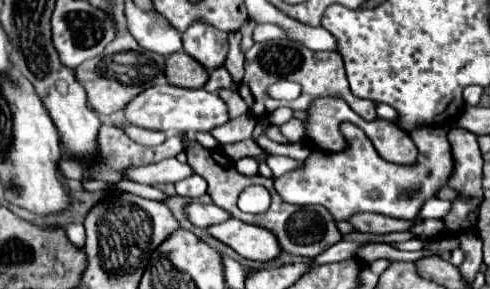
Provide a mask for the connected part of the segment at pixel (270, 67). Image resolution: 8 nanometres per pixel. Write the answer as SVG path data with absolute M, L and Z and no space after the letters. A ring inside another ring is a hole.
M272 40L272 42L254 44L244 56L246 56L246 74L244 74L244 80L242 80L240 88L238 88L238 92L244 98L244 102L248 104L250 114L256 116L256 118L268 116L278 106L288 106L292 110L306 110L308 102L312 102L312 98L320 96L320 94L340 94L340 98L344 98L348 102L348 106L358 116L362 116L364 120L376 118L374 104L370 100L356 98L350 92L346 70L344 70L344 62L342 62L340 54L336 54L336 52L312 52L306 46L302 46L298 42L292 42L292 40L276 40L276 42ZM280 80L298 82L302 86L300 98L296 98L292 102L280 102L280 100L270 98L266 94L268 86L272 86L274 82L280 82ZM250 96L252 96L252 104L250 104Z

